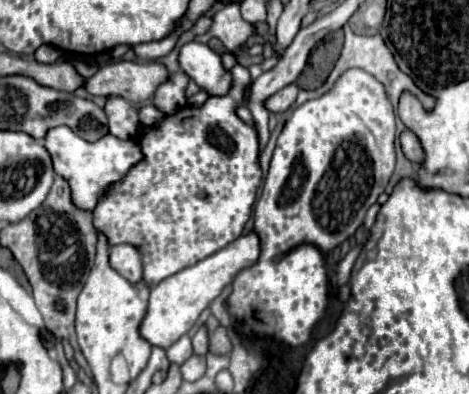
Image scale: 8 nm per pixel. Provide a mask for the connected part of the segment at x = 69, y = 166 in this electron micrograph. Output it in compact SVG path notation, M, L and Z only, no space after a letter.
M68 126L52 128L44 140L44 146L54 160L54 172L66 178L66 182L70 182L74 206L88 212L96 208L96 204L112 184L122 180L130 172L130 168L142 160L142 150L138 140L120 140L108 134L96 140L94 144L90 144L80 136L76 136Z

